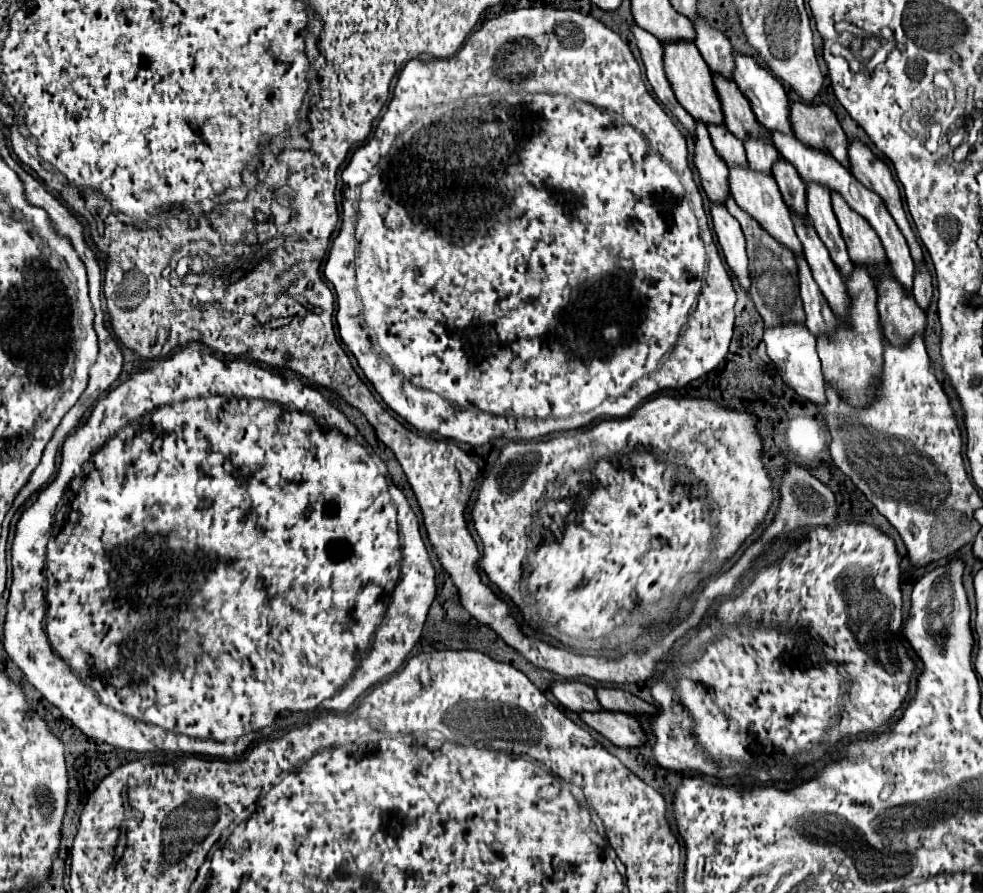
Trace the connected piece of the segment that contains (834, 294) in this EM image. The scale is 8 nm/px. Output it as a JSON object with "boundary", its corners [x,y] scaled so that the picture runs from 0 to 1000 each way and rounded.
{"boundary":[[[805,235],[805,246],[809,251],[811,267],[817,273],[819,291],[823,293],[827,311],[833,318],[845,347],[862,349],[862,327],[858,327],[858,309],[856,309],[854,300],[845,293],[845,287],[843,287],[839,273],[835,271],[833,262],[829,260],[825,246],[821,242],[811,240],[809,235]]]}

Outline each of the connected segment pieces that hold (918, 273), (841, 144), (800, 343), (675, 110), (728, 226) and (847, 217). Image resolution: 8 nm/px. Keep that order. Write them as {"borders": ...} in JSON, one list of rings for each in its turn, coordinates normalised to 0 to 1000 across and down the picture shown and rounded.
{"borders":[[[[933,296],[931,298],[931,316],[929,316],[929,334],[939,347],[943,347],[943,343],[947,338],[947,329],[949,329],[949,323],[947,323],[945,302],[941,296]]],[[[809,112],[803,114],[803,132],[813,157],[843,170],[862,188],[862,152],[843,119]]],[[[801,361],[801,363],[792,363],[792,365],[782,365],[782,367],[778,367],[776,381],[780,385],[780,399],[790,410],[799,430],[803,430],[819,448],[823,448],[827,452],[837,452],[839,439],[837,439],[835,405],[829,394],[829,376],[823,372],[823,367],[817,361]]],[[[646,25],[640,27],[640,34],[644,36],[646,45],[648,45],[648,54],[652,58],[652,67],[656,72],[656,83],[658,83],[658,90],[666,103],[666,108],[672,112],[672,116],[683,123],[685,130],[691,132],[691,137],[699,143],[699,148],[703,150],[703,139],[707,137],[705,130],[701,130],[701,125],[687,112],[687,105],[677,87],[677,81],[674,81],[674,54],[672,54],[672,47],[658,34],[650,31]]],[[[723,228],[723,244],[742,300],[752,311],[754,320],[762,325],[762,302],[760,302],[762,291],[758,284],[758,267],[752,249],[740,237],[738,228]]],[[[845,215],[845,224],[847,224],[847,237],[856,253],[856,262],[862,271],[864,289],[868,293],[874,291],[874,296],[880,296],[882,300],[900,296],[902,291],[900,291],[896,269],[890,262],[890,258],[886,255],[886,251],[882,251],[882,246],[878,242],[874,242],[858,224],[858,219],[854,215]]]]}

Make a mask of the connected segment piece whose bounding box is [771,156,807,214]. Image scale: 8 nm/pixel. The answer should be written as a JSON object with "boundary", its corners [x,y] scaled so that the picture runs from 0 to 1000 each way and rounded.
{"boundary":[[[792,175],[784,188],[788,204],[792,206],[792,213],[797,215],[797,224],[799,228],[803,228],[803,233],[809,233],[811,237],[819,237],[819,204],[815,202],[815,197],[811,195],[809,186],[801,179],[797,179],[797,175]]]}

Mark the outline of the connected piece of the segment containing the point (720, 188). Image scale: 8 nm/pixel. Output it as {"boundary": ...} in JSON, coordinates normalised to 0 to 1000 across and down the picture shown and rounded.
{"boundary":[[[707,137],[707,170],[705,170],[705,184],[711,193],[713,208],[719,215],[723,226],[738,226],[738,219],[742,219],[740,211],[740,184],[725,166],[723,152],[719,148],[719,141],[715,137]]]}

